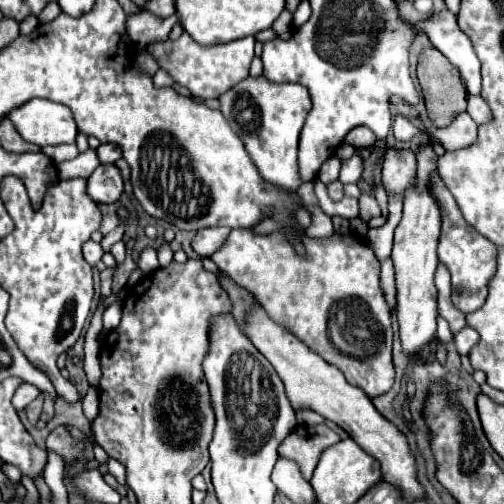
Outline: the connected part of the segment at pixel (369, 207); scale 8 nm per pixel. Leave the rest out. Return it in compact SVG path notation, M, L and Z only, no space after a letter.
M359 198L359 216L363 220L379 216L379 206L377 206L375 198Z

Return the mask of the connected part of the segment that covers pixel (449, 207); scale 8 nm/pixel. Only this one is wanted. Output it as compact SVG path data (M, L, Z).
M433 170L429 176L429 188L435 200L439 202L441 208L441 236L439 236L439 260L449 268L451 272L451 286L453 286L453 304L463 312L471 314L479 310L485 304L487 298L487 282L495 274L495 258L497 258L497 248L491 240L475 232L465 220L463 214L459 212L457 202L453 200L447 184L441 180L439 172Z

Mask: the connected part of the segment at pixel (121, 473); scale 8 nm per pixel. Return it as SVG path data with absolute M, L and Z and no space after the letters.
M109 458L107 466L109 466L109 474L113 474L113 476L117 478L117 482L119 482L119 484L125 484L125 467L113 458Z

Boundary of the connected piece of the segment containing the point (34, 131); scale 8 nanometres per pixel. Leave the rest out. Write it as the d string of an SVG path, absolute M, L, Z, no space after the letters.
M29 100L19 108L13 108L7 116L23 140L47 146L47 144L73 144L77 136L75 120L71 120L69 108L51 100Z

